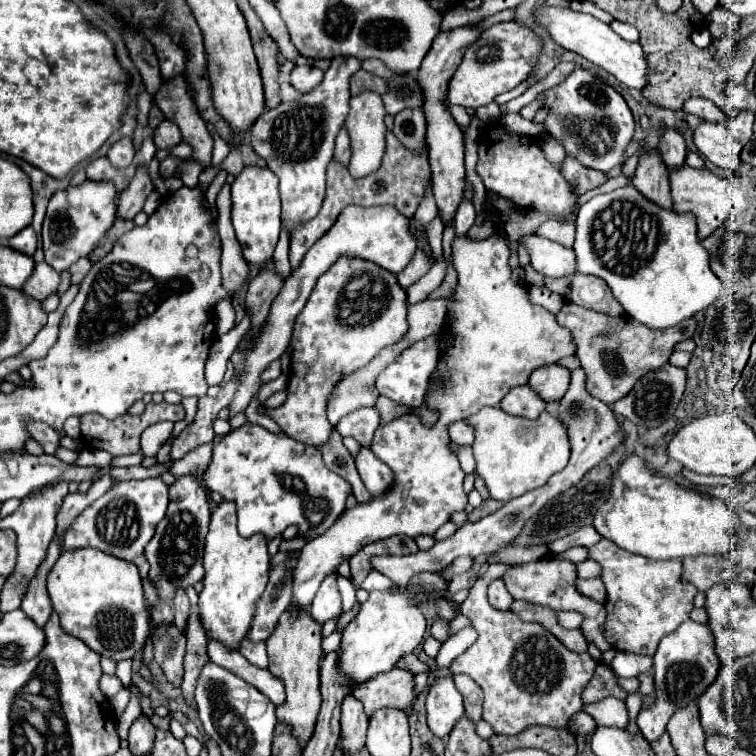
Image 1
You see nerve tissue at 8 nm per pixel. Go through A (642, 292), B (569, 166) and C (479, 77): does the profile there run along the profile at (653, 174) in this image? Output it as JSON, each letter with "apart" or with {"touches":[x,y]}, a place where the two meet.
{"A":{"touches":[650,200]},"B":"apart","C":"apart"}

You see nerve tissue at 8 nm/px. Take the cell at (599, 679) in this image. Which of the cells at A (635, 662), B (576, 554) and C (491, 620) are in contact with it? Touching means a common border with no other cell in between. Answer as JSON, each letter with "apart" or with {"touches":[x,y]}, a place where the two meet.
{"A":{"touches":[613,670]},"B":"apart","C":{"touches":[588,682]}}

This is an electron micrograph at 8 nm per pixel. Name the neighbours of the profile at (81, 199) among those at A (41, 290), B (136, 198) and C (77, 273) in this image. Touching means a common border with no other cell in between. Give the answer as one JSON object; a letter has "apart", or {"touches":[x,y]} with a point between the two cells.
{"A":{"touches":[52,267]},"B":{"touches":[117,203]},"C":{"touches":[76,261]}}

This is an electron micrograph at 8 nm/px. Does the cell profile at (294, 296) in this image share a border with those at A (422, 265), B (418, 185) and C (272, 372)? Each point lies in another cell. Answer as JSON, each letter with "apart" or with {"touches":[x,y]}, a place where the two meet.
{"A":{"touches":[408,263]},"B":{"touches":[340,213]},"C":{"touches":[264,369]}}

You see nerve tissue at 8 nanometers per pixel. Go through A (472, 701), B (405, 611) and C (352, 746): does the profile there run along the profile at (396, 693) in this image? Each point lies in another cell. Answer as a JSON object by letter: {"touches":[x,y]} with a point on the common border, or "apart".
{"A":"apart","B":{"touches":[371,678]},"C":{"touches":[362,704]}}

